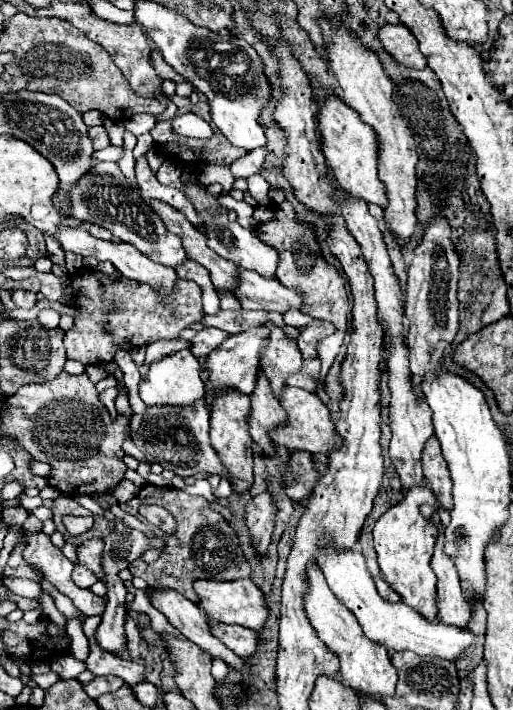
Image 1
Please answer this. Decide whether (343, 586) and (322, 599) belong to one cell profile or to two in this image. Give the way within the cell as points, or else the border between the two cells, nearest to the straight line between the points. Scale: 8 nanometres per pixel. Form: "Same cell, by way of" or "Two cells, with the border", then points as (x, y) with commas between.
Two cells, with the border (316, 560), (320, 570), (323, 572), (327, 585), (331, 588), (332, 594), (335, 594), (335, 597), (351, 611), (356, 617), (356, 622), (359, 623)

